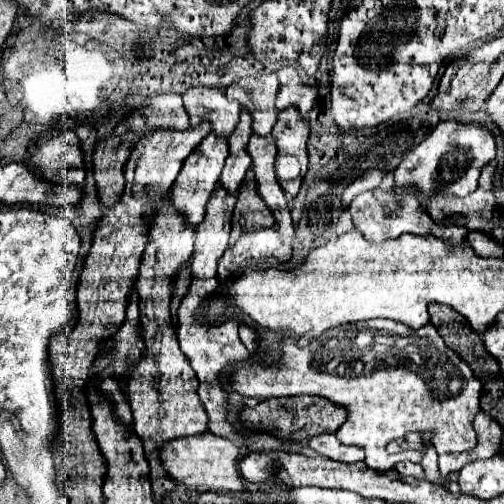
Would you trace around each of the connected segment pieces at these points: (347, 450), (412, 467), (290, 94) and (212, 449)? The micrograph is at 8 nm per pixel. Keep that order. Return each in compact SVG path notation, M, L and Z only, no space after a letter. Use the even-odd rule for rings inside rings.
M323 434L309 440L309 448L325 458L335 458L341 462L363 460L363 452L357 446L347 446L335 438L335 434Z
M400 462L394 468L403 476L415 476L418 479L424 479L424 472L419 464Z
M281 68L277 72L279 78L279 90L275 98L275 108L285 110L289 106L295 106L303 116L313 108L315 98L317 98L317 88L309 88L301 82L299 74L295 68Z
M205 434L203 438L179 438L175 442L167 442L161 450L163 466L167 466L167 474L171 474L173 480L187 484L187 486L207 486L209 490L225 490L225 492L245 492L245 482L239 474L239 456L241 448L239 444L215 436Z

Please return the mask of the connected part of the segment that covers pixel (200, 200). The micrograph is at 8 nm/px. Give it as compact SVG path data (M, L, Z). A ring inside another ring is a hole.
M209 134L187 158L187 162L183 164L183 170L179 172L179 178L173 182L171 186L171 194L169 200L173 202L173 208L185 218L185 222L189 226L197 226L203 220L203 212L205 212L205 204L211 196L211 192L217 186L219 174L223 170L225 158L227 158L227 140L223 138L215 138L215 134Z

